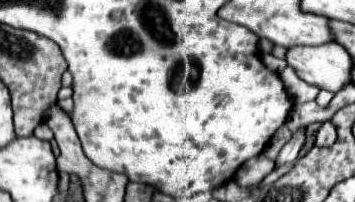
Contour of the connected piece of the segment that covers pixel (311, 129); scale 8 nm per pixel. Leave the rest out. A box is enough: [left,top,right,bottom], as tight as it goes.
[299,123,320,157]

